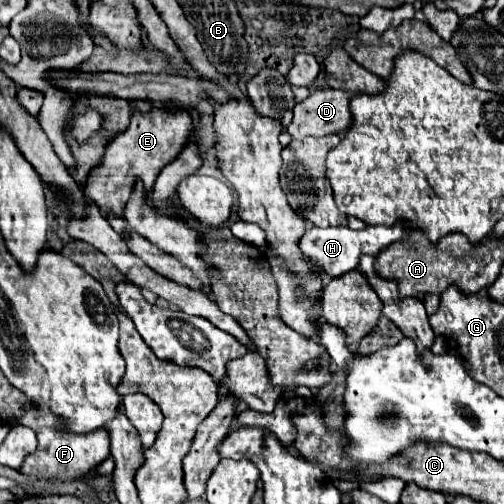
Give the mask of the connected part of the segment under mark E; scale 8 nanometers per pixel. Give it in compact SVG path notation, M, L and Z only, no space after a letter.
M162 106L154 108L150 114L134 112L126 132L118 134L116 140L108 144L102 164L94 168L92 174L88 176L88 182L84 186L84 196L88 198L88 204L90 202L96 204L104 216L114 214L122 218L124 206L134 190L134 184L142 182L144 192L150 196L156 176L166 164L170 164L180 154L190 132L192 132L192 118L184 110L168 112Z

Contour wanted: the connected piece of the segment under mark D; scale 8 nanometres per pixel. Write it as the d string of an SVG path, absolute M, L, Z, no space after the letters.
M316 90L294 108L294 118L288 126L292 138L306 136L328 136L346 132L352 126L350 92L342 90Z

